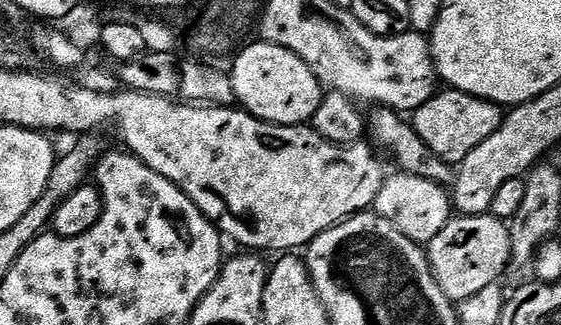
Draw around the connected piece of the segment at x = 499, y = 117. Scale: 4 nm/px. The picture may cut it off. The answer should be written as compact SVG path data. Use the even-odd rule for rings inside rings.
M443 88L425 104L421 104L421 108L414 110L413 125L417 136L421 136L423 143L437 152L441 160L458 164L465 160L465 156L469 156L469 152L473 152L473 148L477 148L477 144L489 140L489 136L493 136L493 132L501 128L504 113L504 107L496 102L460 90Z

